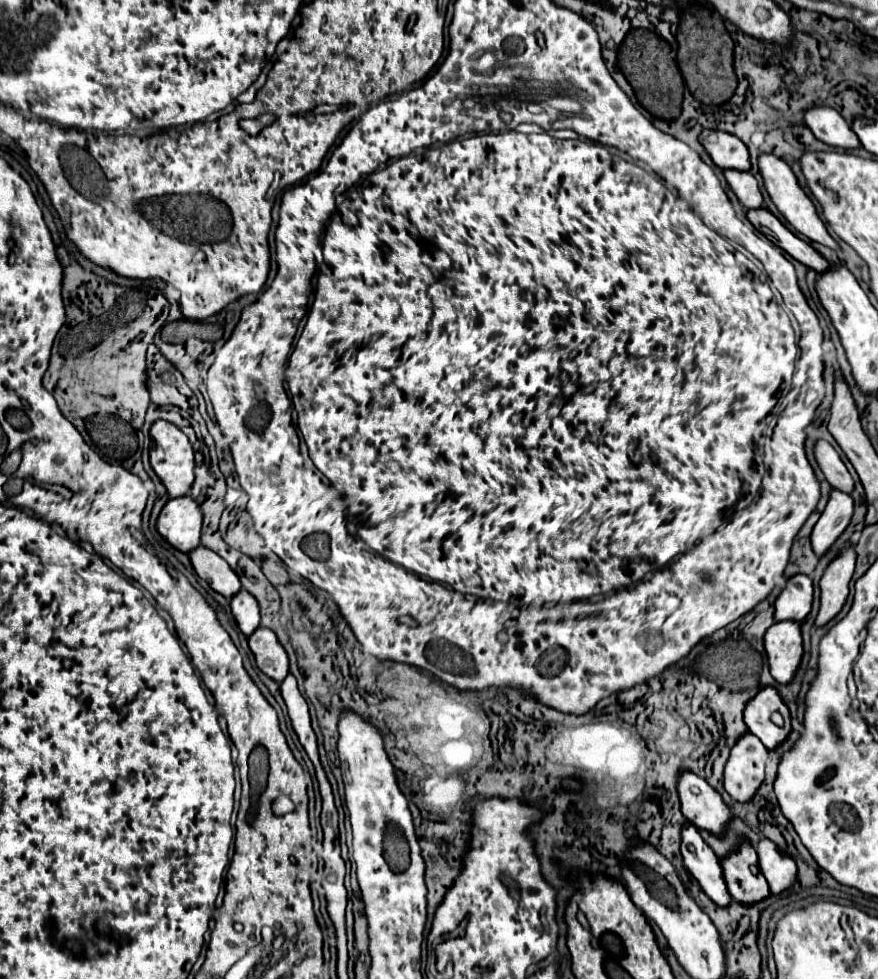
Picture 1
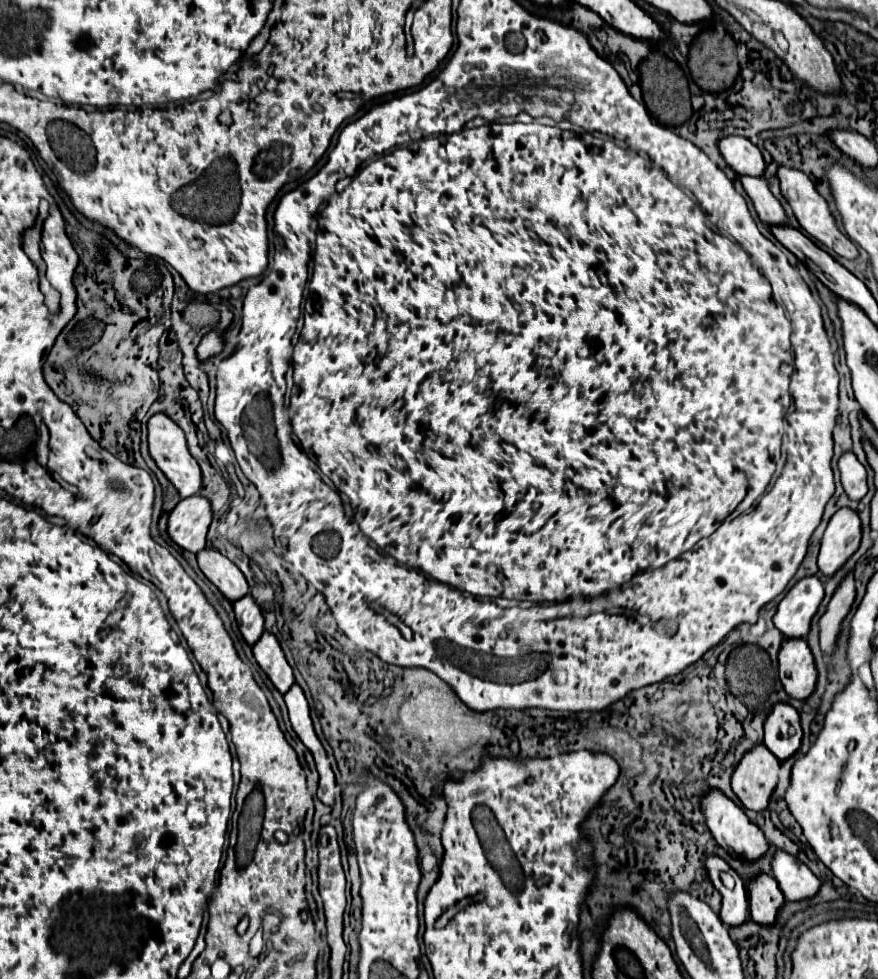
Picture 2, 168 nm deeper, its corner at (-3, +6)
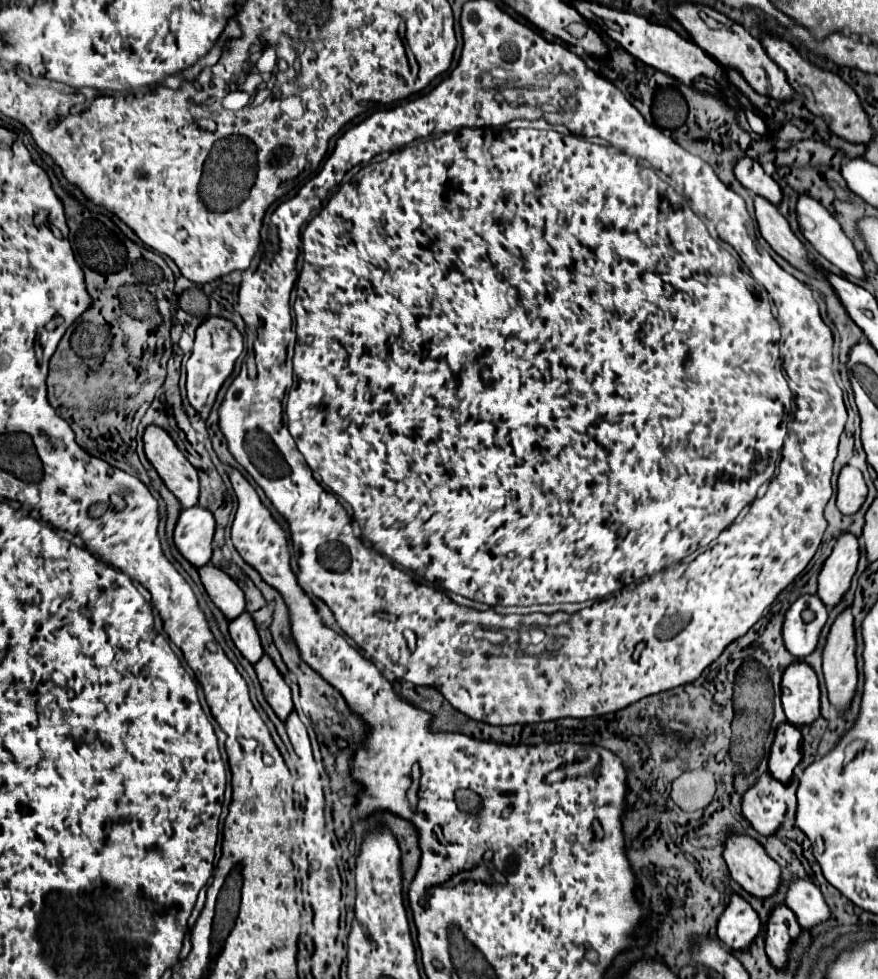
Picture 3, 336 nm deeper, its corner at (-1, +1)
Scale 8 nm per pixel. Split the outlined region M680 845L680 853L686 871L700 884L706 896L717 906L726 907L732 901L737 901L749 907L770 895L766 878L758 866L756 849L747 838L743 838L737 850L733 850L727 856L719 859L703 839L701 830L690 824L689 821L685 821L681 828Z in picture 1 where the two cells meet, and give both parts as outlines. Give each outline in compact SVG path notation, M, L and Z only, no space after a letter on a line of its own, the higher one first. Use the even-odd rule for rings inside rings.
M685 821L681 828L680 845L686 871L700 884L706 896L717 906L726 907L732 903L723 878L720 859L703 839L701 830Z
M743 838L739 848L720 859L723 878L732 901L746 907L759 903L770 895L770 888L758 866L753 844Z

